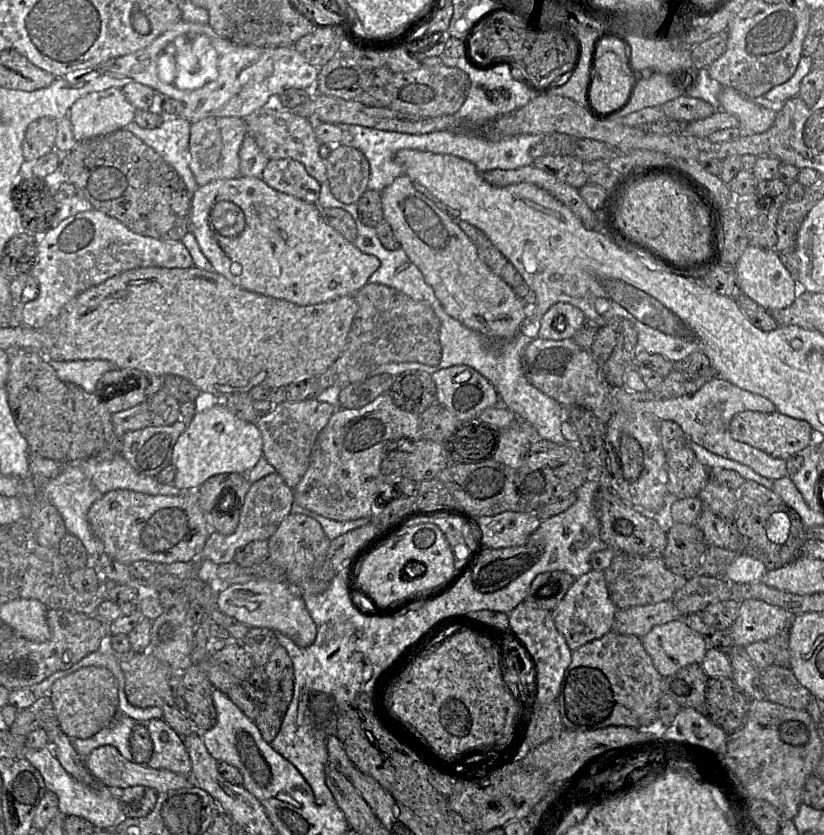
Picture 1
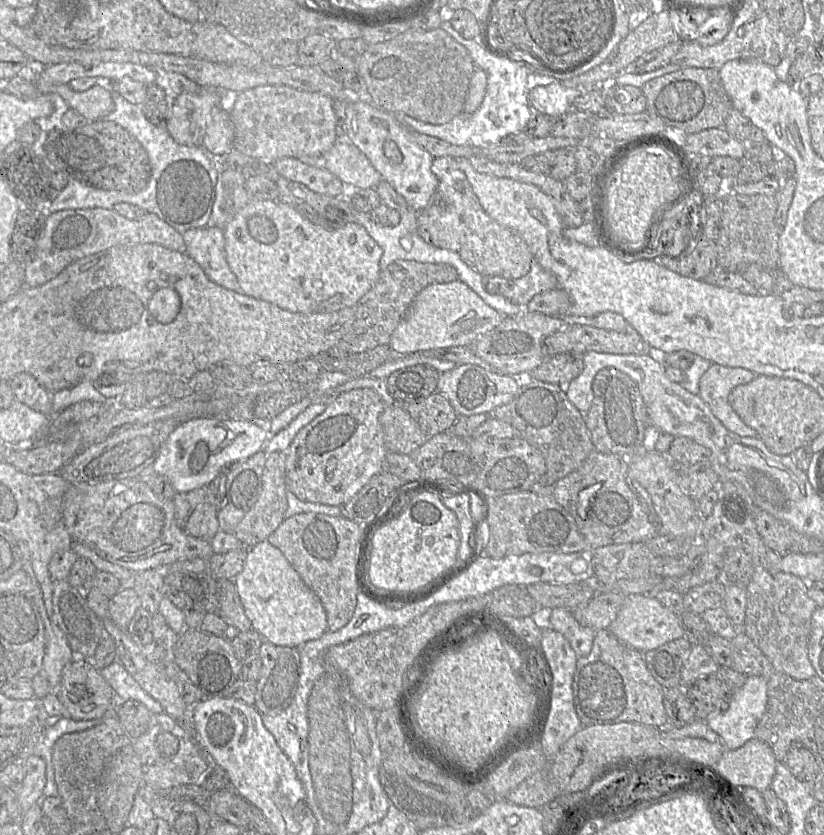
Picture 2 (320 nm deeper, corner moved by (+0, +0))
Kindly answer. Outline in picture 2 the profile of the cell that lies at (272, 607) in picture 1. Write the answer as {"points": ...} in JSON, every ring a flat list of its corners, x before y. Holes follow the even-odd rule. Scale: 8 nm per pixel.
{"points":[[268,540,258,543,257,545,249,548,246,554,246,561,244,564,243,570,234,578,234,584,236,586,237,592,239,594,241,603,244,608,244,612,247,618,251,621,252,629,257,631,263,638,264,641,270,642,279,646,288,646,288,647,300,647,304,643,310,640,319,639,327,630,327,616,325,609,321,603,319,597,304,583,301,576,298,572,292,567,289,561,286,559,284,554,277,547,269,543]]}

